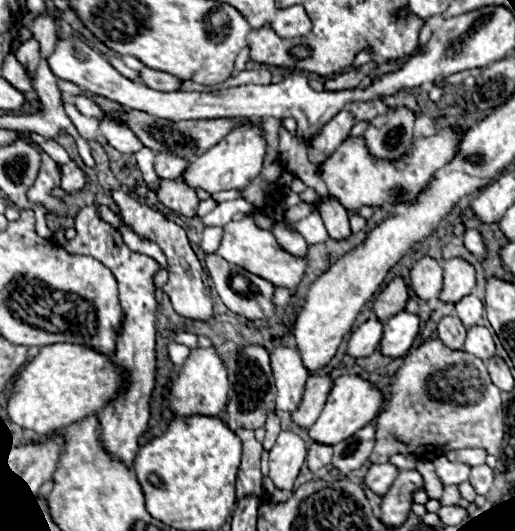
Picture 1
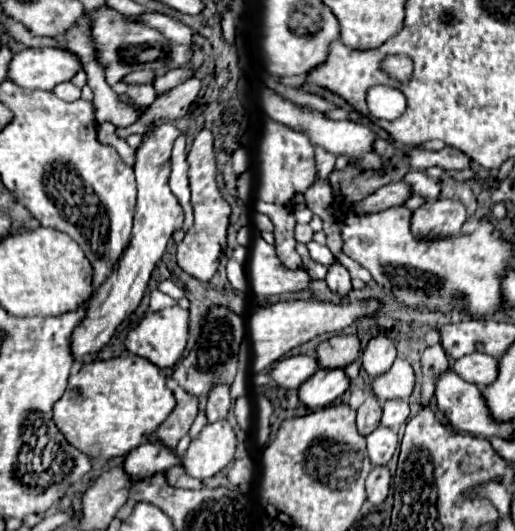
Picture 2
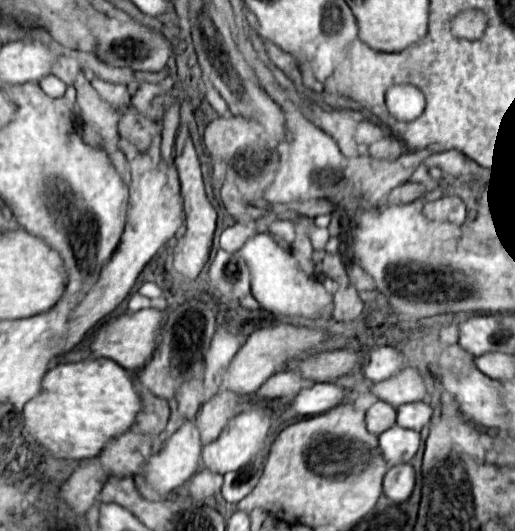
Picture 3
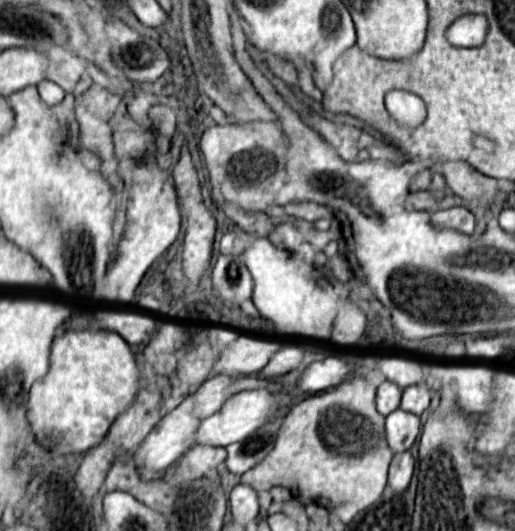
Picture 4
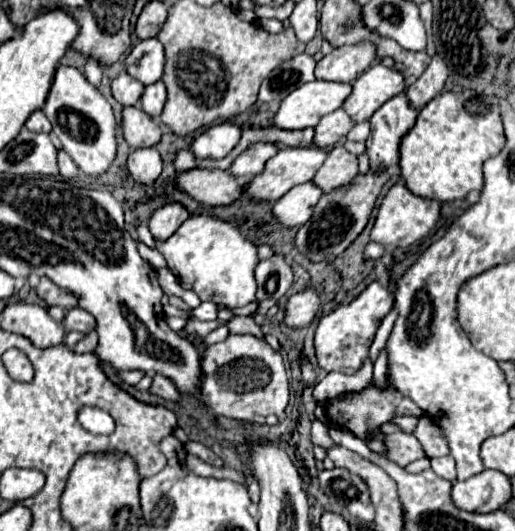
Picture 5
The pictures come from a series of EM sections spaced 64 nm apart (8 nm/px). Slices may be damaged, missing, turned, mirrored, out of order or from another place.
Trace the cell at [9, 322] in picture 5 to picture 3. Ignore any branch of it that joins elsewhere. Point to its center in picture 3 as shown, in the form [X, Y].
[451, 162]

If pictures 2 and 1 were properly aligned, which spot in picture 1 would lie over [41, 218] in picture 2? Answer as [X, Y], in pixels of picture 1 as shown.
[34, 345]

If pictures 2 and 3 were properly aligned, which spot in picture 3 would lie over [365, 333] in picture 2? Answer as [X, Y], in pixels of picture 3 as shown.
[369, 346]

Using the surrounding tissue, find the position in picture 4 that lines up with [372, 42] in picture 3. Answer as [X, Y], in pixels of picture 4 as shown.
[371, 48]

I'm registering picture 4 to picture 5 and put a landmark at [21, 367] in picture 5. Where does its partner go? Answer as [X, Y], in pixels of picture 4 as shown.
[482, 146]

